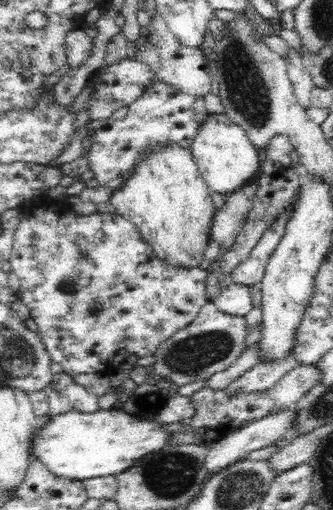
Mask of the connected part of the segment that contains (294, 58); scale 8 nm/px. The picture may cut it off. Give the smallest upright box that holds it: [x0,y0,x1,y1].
[285,47,314,110]

